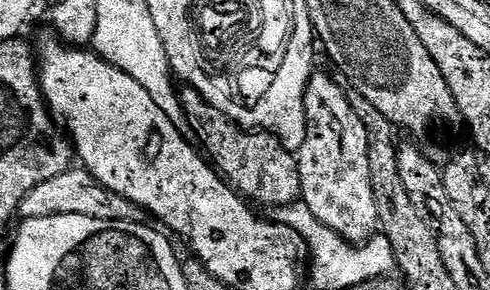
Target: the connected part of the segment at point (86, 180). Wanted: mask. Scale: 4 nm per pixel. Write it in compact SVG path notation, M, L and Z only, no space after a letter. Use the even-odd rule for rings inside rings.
M71 168L60 176L52 176L52 180L44 180L44 184L36 184L36 188L32 188L32 192L28 192L28 196L24 196L19 204L18 214L23 219L40 216L92 216L96 220L141 223L145 223L148 218L145 209L104 188L104 184L100 184L100 180L96 180L96 176L84 168Z

